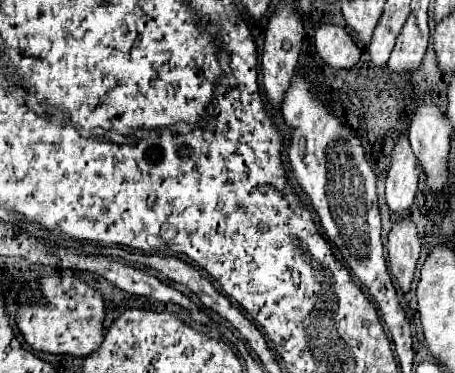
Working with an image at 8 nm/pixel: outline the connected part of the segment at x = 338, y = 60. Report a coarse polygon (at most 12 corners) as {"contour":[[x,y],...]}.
{"contour":[[323,24],[315,48],[325,64],[351,70],[361,56],[339,26]]}

